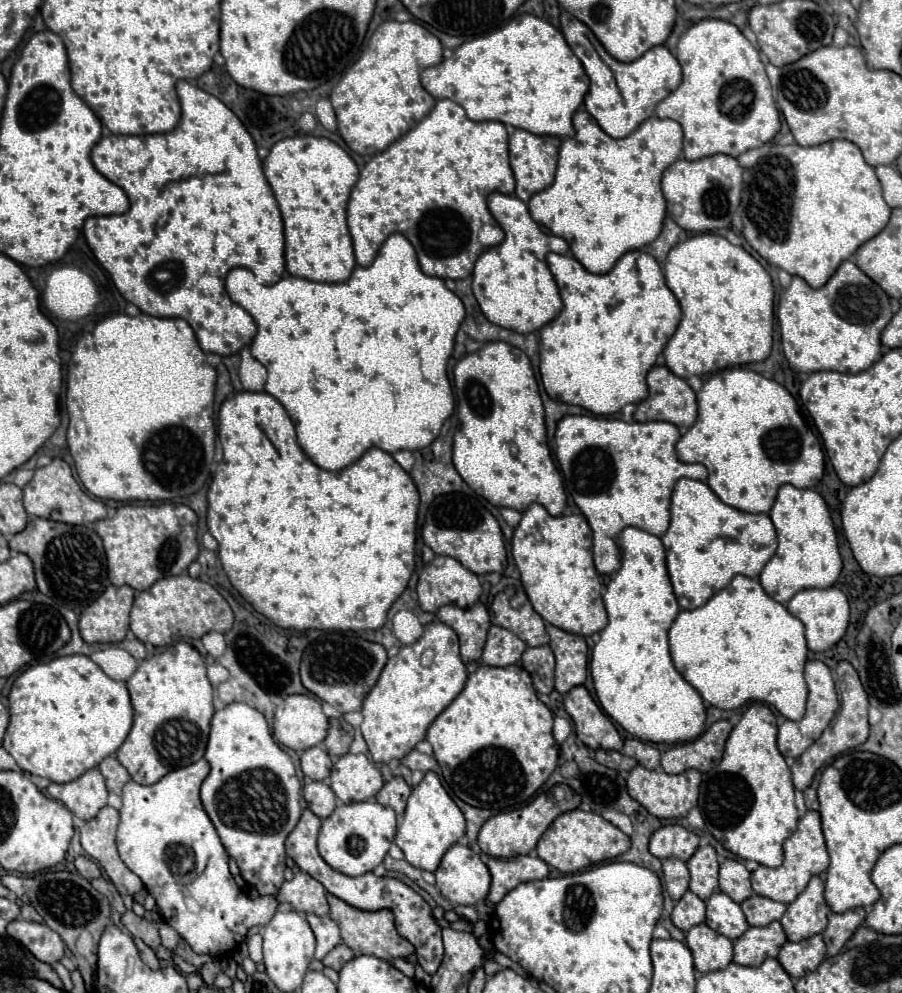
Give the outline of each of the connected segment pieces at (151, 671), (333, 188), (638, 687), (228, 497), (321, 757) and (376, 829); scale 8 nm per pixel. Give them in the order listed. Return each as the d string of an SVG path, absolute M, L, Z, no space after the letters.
M175 642L173 646L156 647L156 653L151 655L146 644L141 644L143 648L131 654L137 660L137 670L125 680L135 708L135 720L129 736L117 750L117 760L135 782L155 784L165 774L203 758L211 716L229 704L223 704L216 692L213 708L213 688L205 672L205 662L191 644Z
M311 134L277 142L263 162L285 222L285 260L291 276L313 282L347 280L357 266L347 228L347 200L359 178L353 158L335 142Z
M633 526L621 532L619 546L623 554L623 564L613 574L611 582L607 584L607 592L603 596L609 614L609 624L601 632L601 640L595 644L591 654L591 676L595 682L595 694L599 698L601 708L639 740L657 742L657 744L689 742L703 732L707 714L701 694L675 670L671 660L667 628L671 628L673 620L677 618L679 604L667 574L665 548L657 536Z
M239 392L233 398L225 400L219 408L219 420L217 420L218 438L223 448L223 460L219 462L215 476L212 477L207 500L207 522L209 532L219 542L219 558L223 550L221 564L225 574L229 576L235 590L263 616L267 616L273 624L287 628L287 630L377 630L387 620L387 610L391 604L403 594L407 588L407 582L415 570L415 532L417 528L409 528L409 536L405 536L405 516L417 516L419 510L419 492L415 488L415 482L411 476L399 468L395 458L387 452L365 452L357 462L351 466L339 470L339 472L327 472L319 466L315 466L299 448L295 438L295 428L291 418L287 416L281 402L267 392Z
M313 746L301 756L301 770L311 780L325 780L331 772L331 758L321 746Z
M375 800L341 804L329 818L323 820L317 840L319 854L337 872L347 876L361 876L375 870L383 862L389 846L395 840L395 830L395 812L383 804L377 804Z

